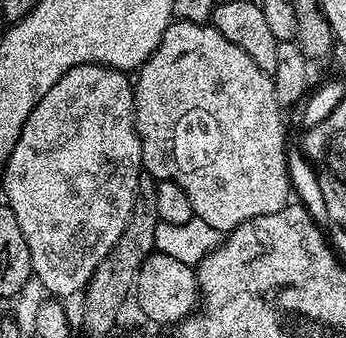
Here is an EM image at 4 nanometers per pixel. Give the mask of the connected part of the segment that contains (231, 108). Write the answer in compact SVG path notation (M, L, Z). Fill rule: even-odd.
M177 20L167 26L159 46L135 76L133 117L141 139L141 163L158 182L173 180L191 198L196 219L207 222L217 232L228 234L243 222L263 214L275 214L290 203L288 192L281 193L265 178L257 178L257 167L286 167L283 109L276 100L273 78L259 70L235 42L227 42L212 23L196 24Z

